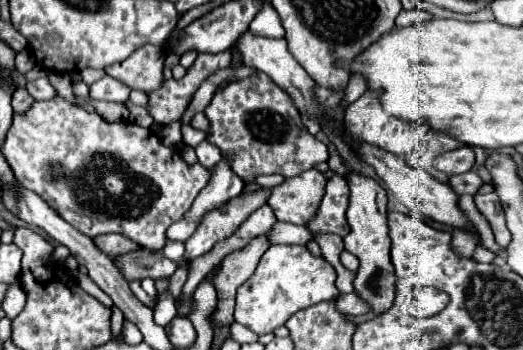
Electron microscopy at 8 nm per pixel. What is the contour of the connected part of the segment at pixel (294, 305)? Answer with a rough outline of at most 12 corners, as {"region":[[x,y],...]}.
{"region":[[269,246],[237,290],[235,322],[273,332],[339,296],[307,248]]}

